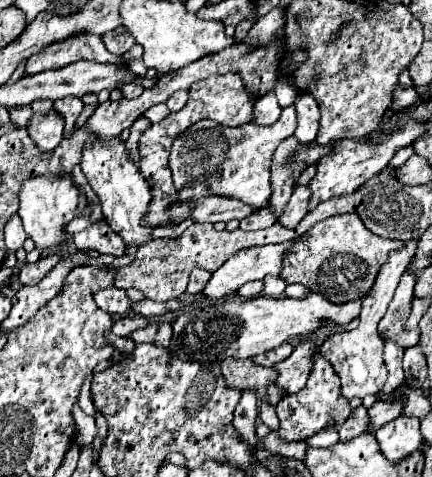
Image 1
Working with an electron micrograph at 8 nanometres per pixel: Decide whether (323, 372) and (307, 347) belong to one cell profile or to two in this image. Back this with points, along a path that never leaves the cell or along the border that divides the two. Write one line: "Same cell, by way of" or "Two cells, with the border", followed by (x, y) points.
Two cells, with the border (285, 395), (295, 394), (304, 388), (308, 381), (310, 370), (313, 369), (313, 357), (318, 352)

